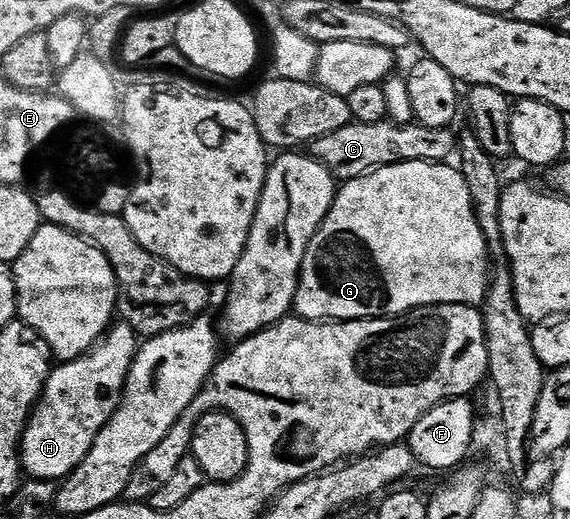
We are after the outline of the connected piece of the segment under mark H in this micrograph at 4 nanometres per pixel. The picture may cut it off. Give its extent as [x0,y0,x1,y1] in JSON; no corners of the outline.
[20,323,137,483]

